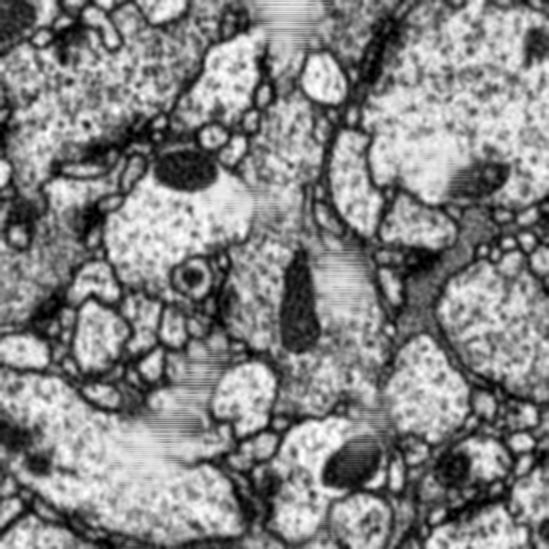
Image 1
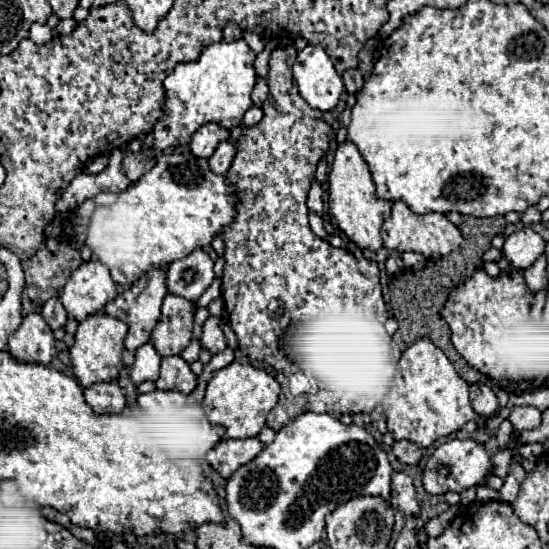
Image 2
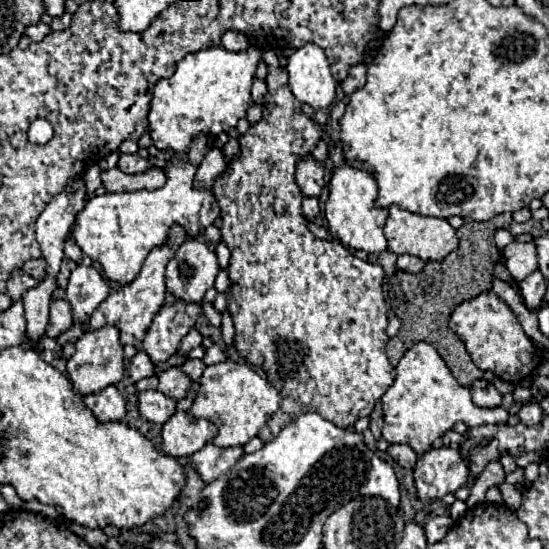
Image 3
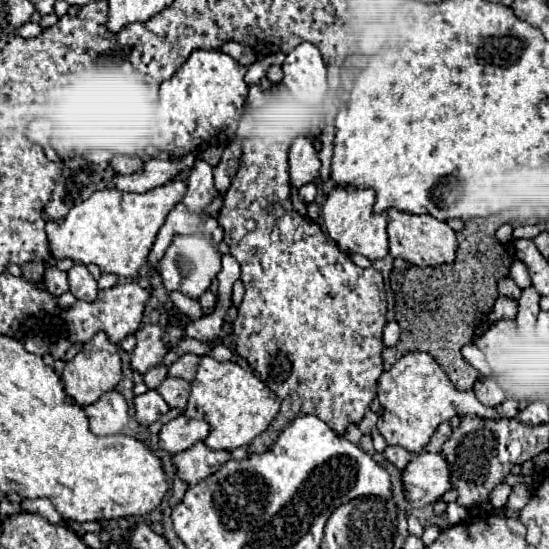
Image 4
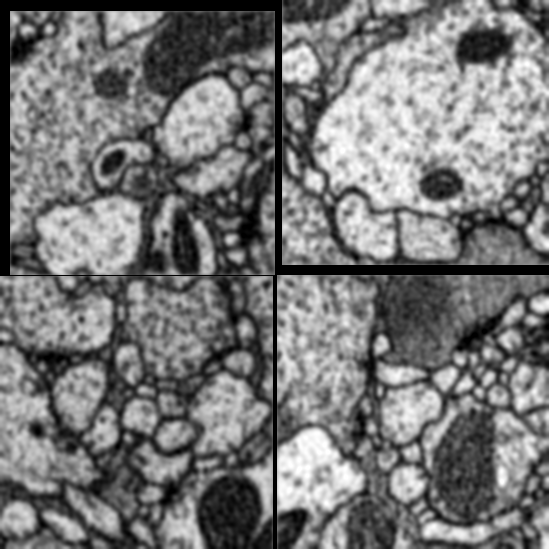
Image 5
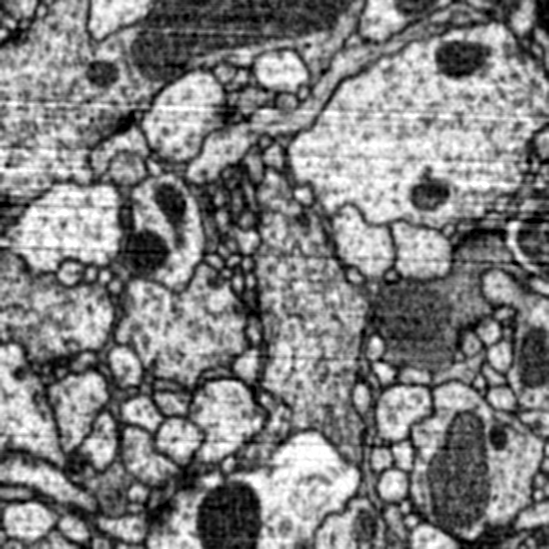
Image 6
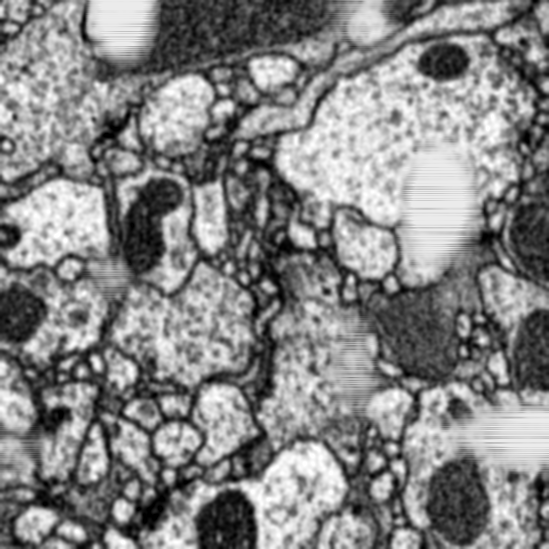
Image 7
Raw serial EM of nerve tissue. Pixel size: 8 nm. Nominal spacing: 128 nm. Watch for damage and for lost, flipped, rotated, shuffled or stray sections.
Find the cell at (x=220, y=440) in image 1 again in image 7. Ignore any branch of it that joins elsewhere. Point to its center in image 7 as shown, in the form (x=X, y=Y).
(x=176, y=443)

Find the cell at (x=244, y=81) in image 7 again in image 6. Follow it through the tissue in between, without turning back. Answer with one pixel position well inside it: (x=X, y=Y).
(x=250, y=98)

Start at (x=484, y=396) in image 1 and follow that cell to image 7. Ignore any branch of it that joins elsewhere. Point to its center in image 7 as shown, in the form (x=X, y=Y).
(x=508, y=402)

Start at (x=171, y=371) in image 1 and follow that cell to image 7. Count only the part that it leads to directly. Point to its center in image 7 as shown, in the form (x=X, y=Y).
(x=174, y=406)

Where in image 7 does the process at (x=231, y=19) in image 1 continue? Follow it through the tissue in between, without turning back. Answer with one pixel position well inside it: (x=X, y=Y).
(x=224, y=73)

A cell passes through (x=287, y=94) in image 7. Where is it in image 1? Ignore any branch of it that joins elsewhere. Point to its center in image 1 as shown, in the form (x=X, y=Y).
(x=324, y=218)

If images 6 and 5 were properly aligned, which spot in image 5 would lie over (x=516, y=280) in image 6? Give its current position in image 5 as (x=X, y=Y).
(x=518, y=280)

